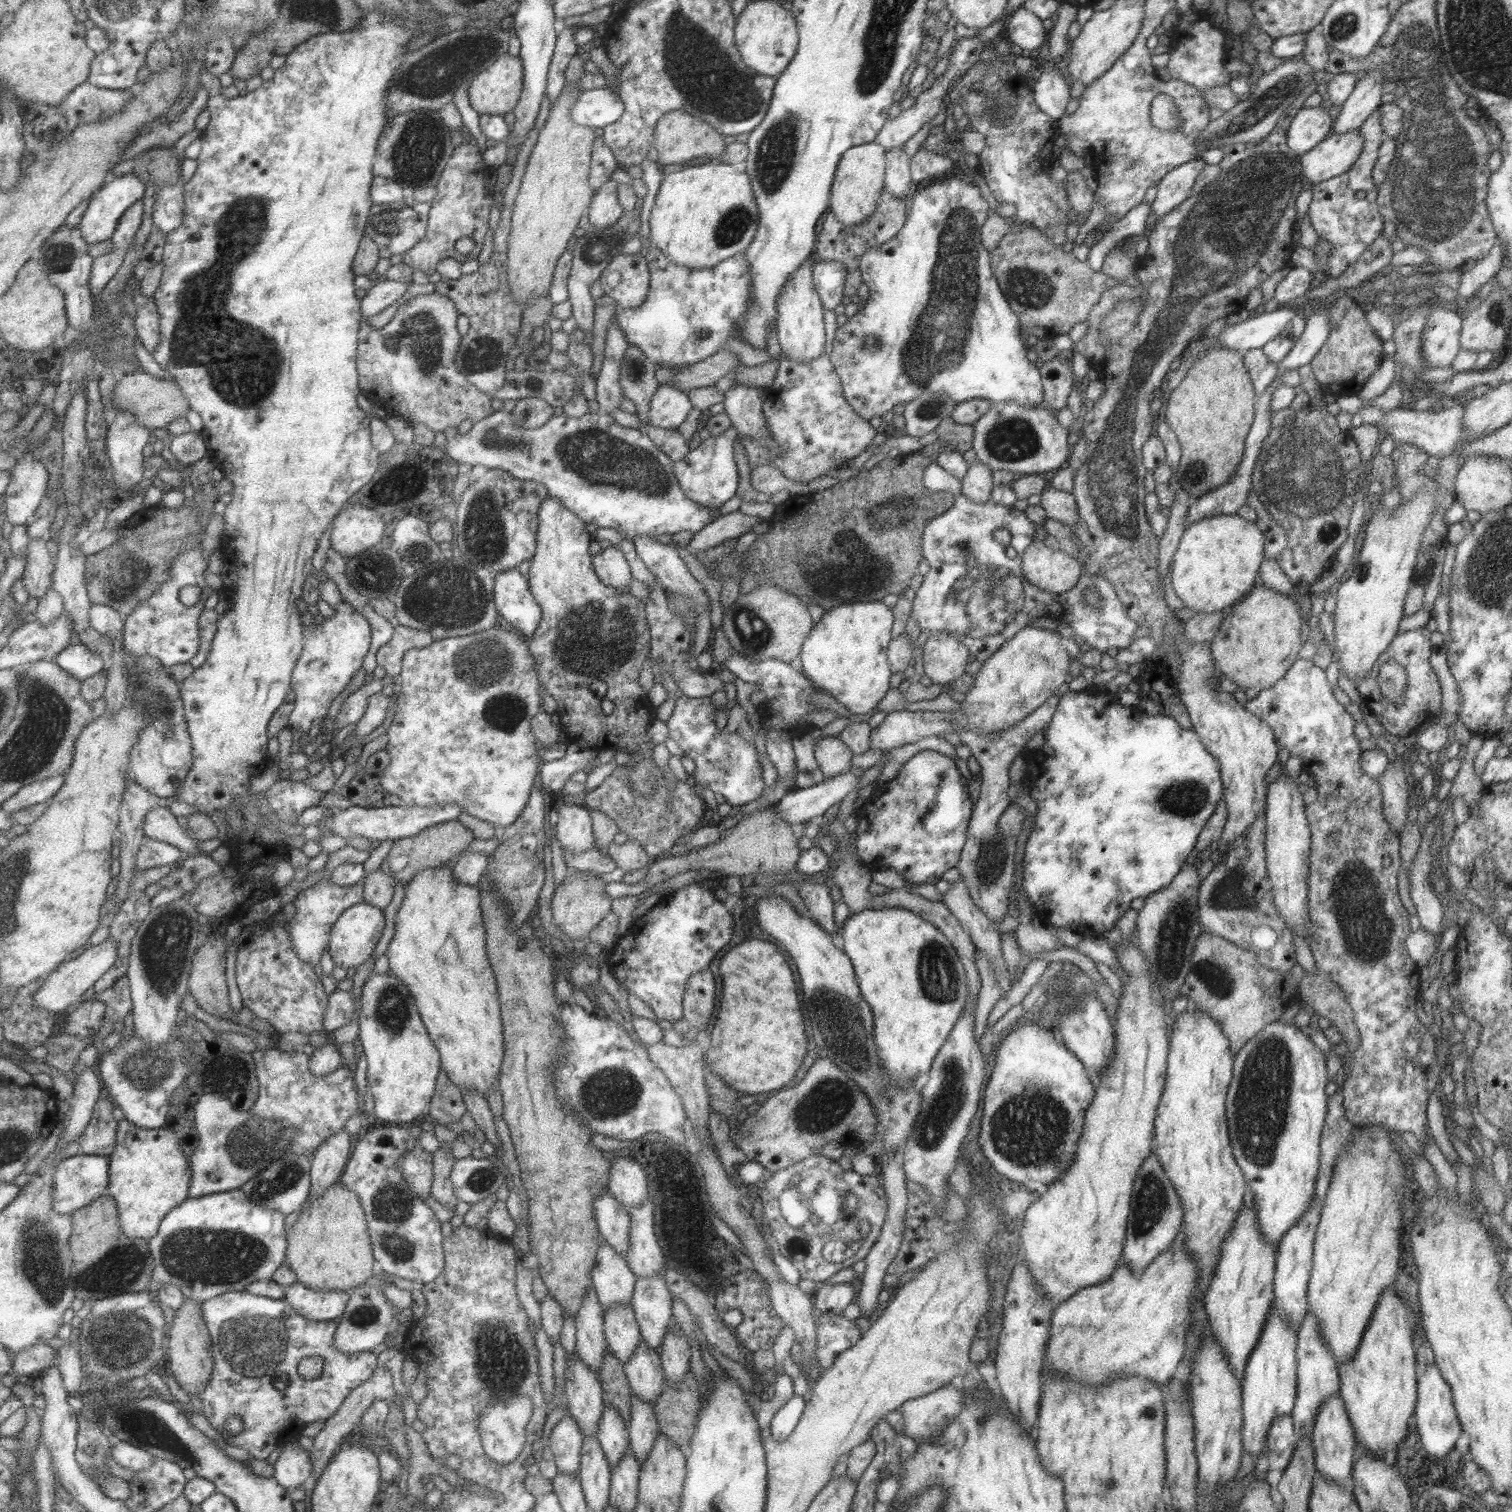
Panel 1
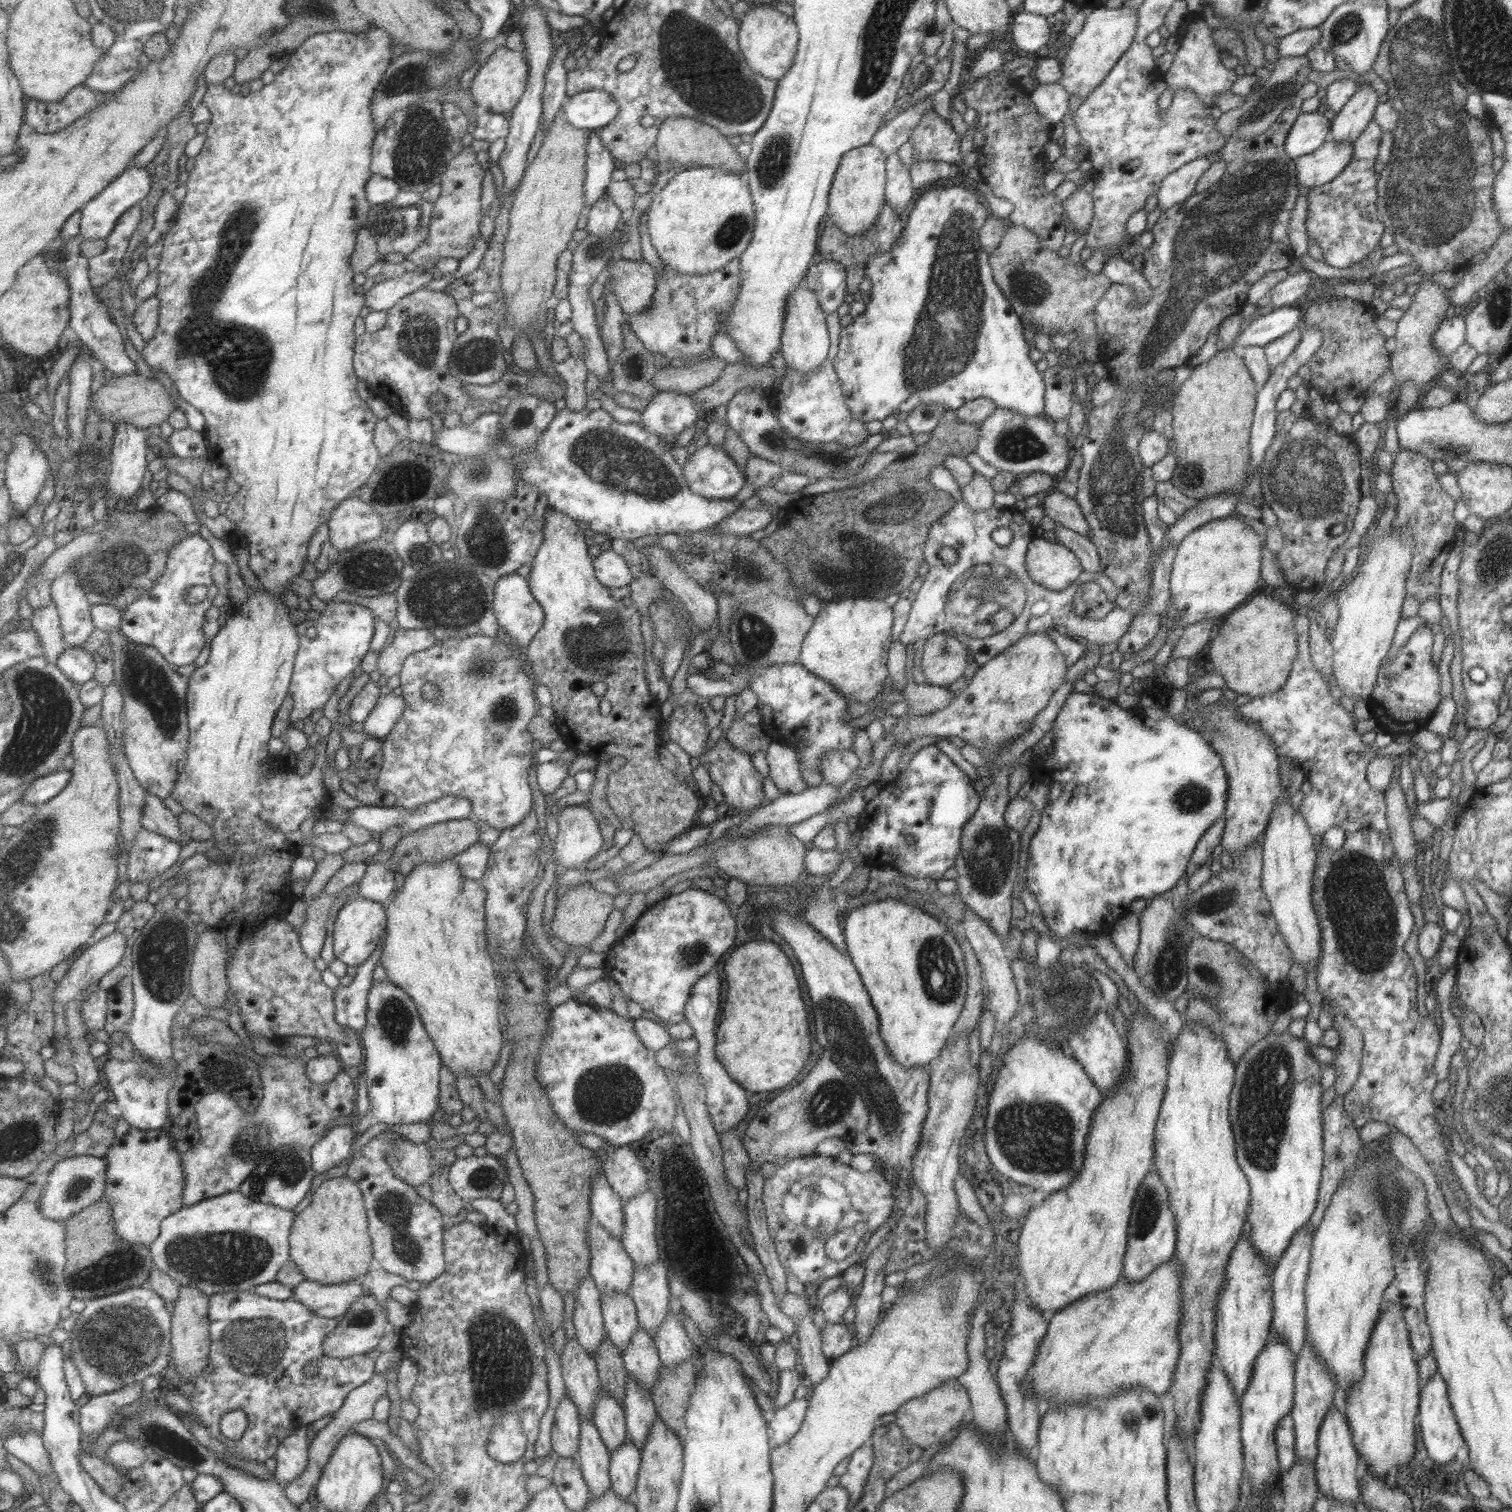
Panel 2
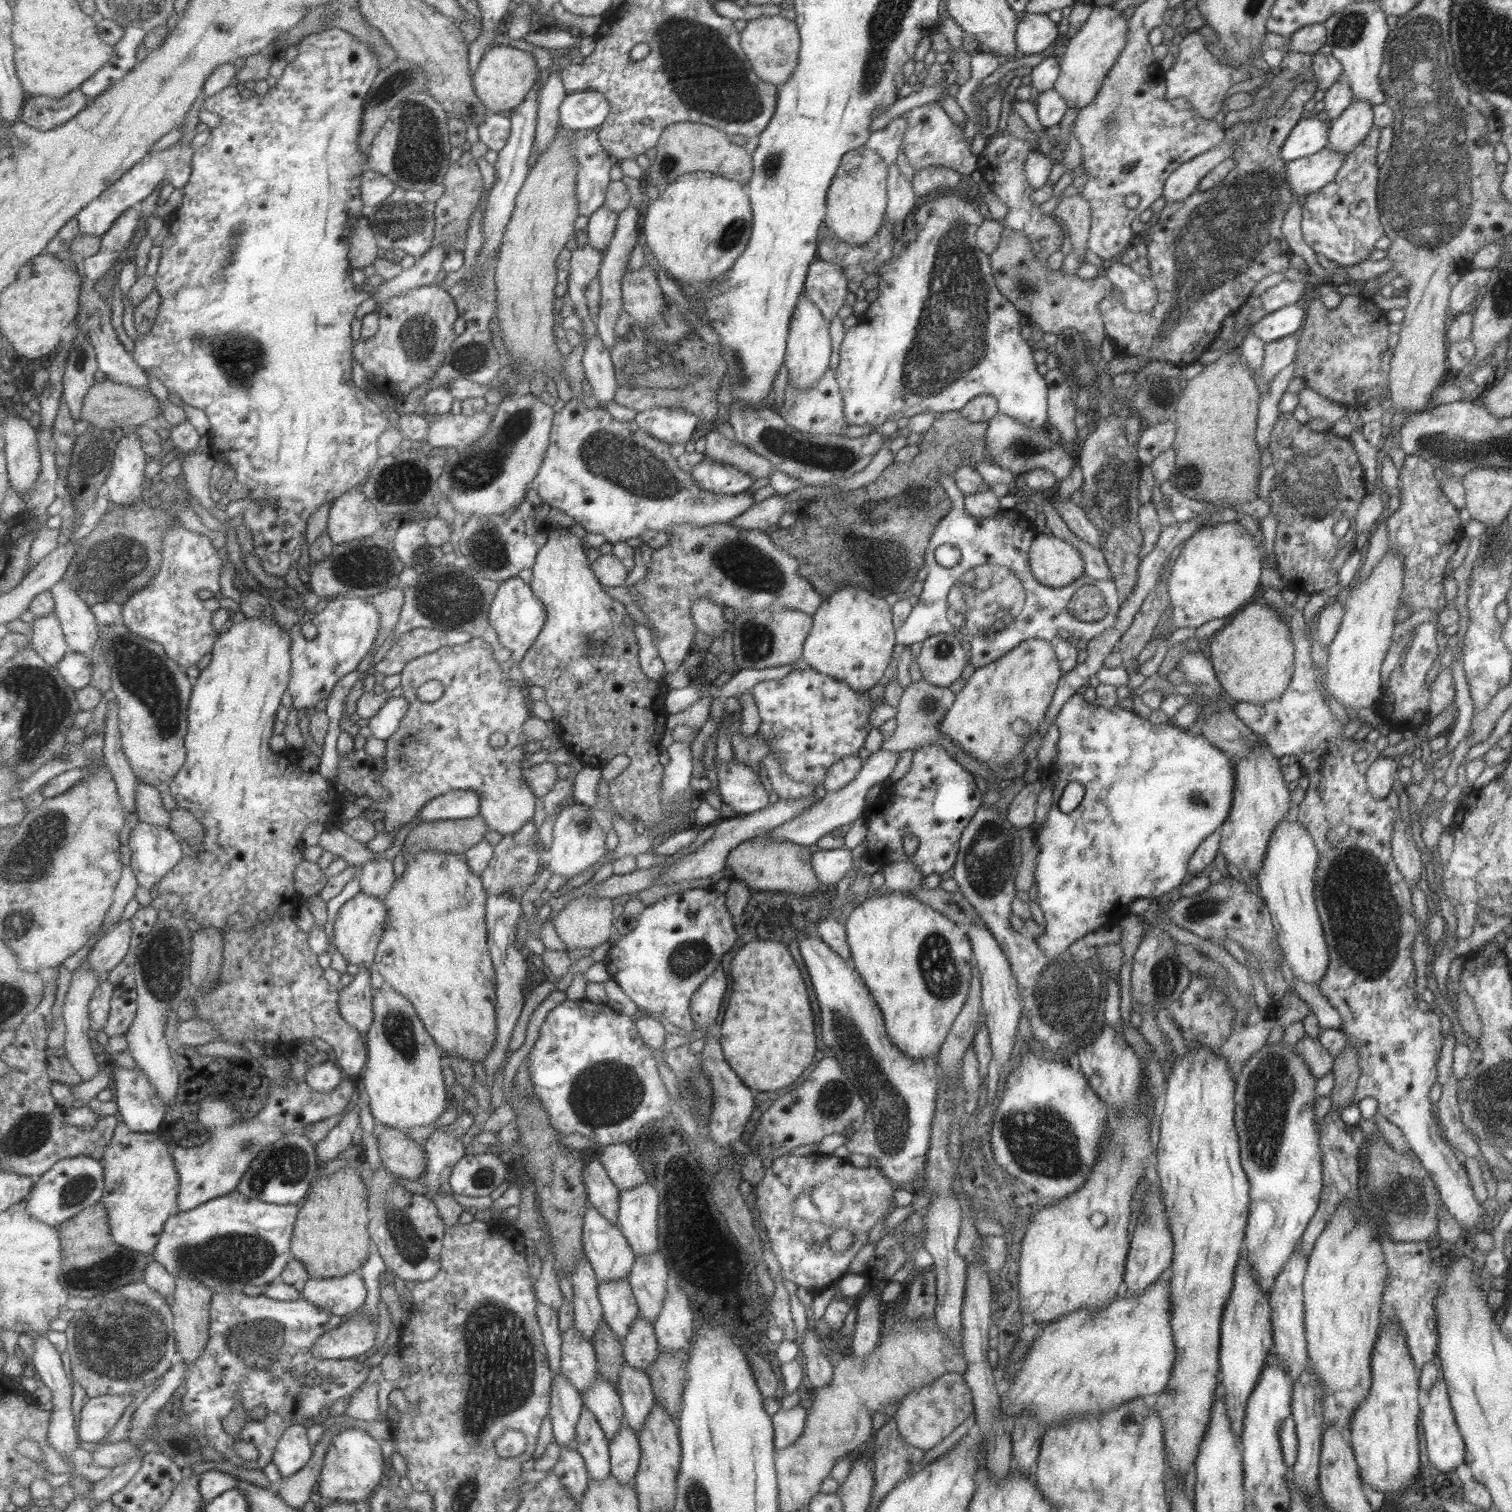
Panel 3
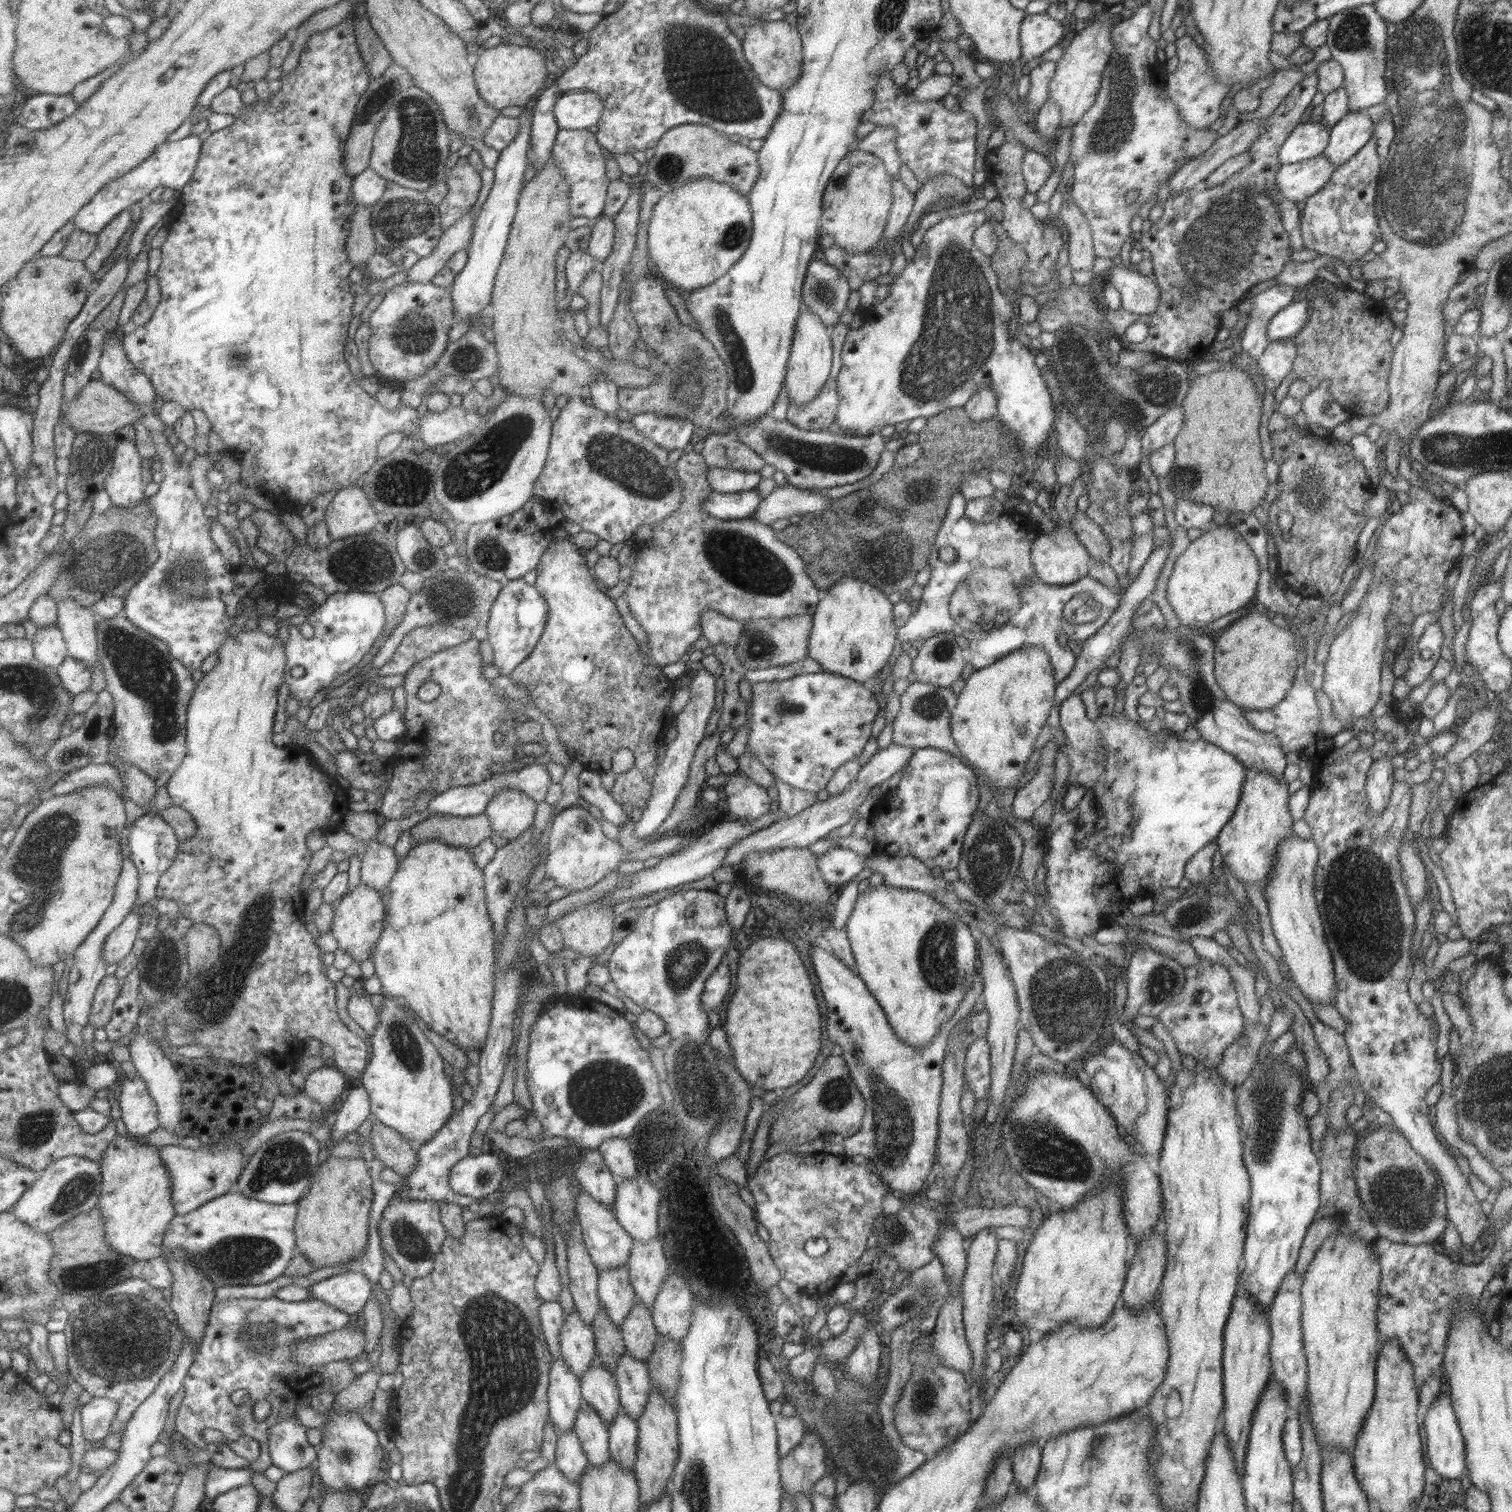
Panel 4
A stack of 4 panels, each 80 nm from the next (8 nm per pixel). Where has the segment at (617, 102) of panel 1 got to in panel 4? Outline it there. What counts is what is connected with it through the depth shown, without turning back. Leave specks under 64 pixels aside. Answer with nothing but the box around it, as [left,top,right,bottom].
[552,91,603,129]

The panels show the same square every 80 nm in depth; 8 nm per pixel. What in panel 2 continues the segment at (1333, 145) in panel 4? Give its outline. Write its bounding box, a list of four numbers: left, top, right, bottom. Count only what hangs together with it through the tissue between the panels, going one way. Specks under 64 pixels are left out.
[1329,85,1378,142]

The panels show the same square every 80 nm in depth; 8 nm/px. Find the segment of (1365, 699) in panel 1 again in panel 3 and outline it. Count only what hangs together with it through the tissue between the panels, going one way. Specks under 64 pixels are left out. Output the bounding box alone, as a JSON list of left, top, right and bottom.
[1375,623,1439,730]

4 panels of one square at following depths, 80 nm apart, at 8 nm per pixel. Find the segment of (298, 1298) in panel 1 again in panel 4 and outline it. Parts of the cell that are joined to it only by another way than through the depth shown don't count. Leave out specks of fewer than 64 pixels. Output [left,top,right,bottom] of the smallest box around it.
[306,1269,372,1317]

